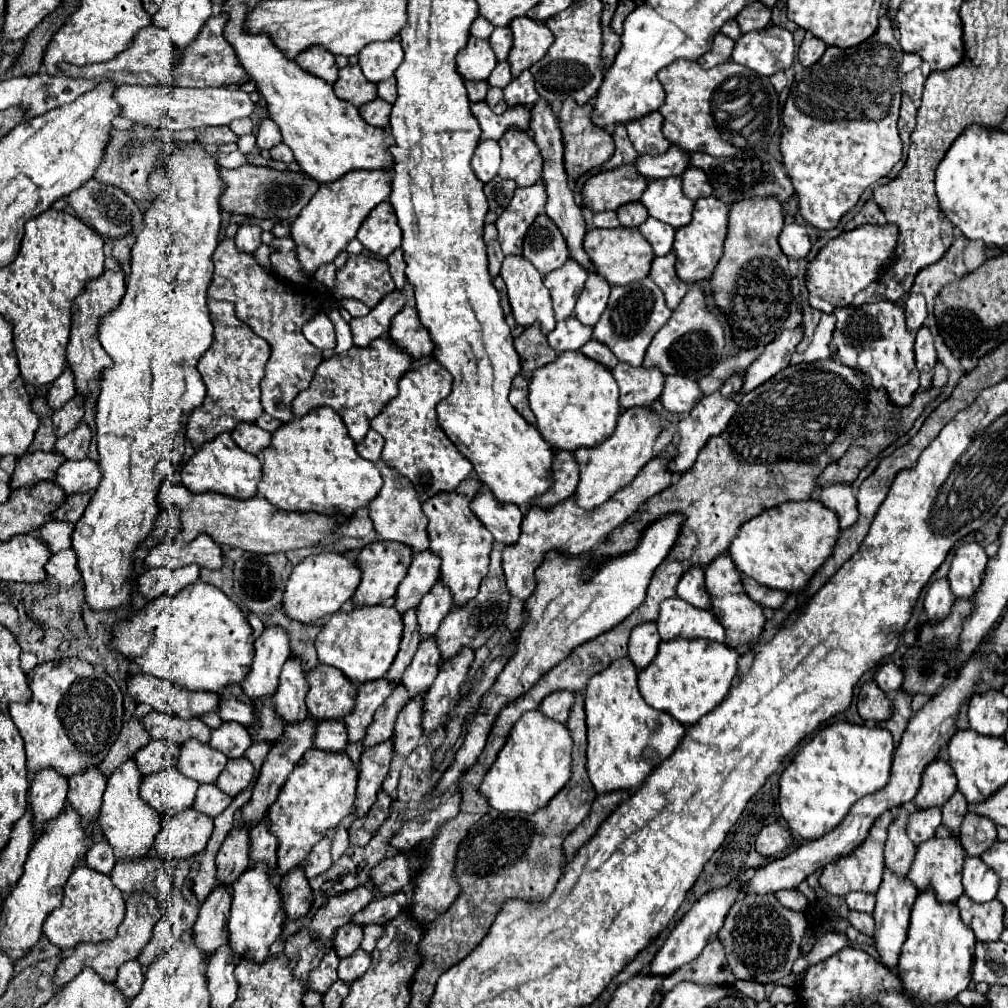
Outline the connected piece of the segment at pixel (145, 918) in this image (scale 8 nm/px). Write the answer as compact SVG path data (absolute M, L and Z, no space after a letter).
M137 891L137 895L129 895L129 899L125 899L127 903L127 915L123 919L123 923L117 929L115 939L111 941L101 941L101 943L79 943L75 947L75 951L65 957L59 967L57 967L57 975L55 975L55 985L61 987L67 981L71 981L75 975L79 975L79 971L83 967L93 967L105 981L115 981L119 967L129 961L129 959L137 959L139 953L143 951L143 947L149 943L151 939L151 931L153 925L163 917L163 911L159 907L159 901L149 895L147 891Z

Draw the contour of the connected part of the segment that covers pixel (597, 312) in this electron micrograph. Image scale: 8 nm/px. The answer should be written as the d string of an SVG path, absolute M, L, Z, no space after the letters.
M591 273L585 289L581 291L577 305L575 305L575 317L585 323L585 325L595 325L601 317L601 313L607 307L607 299L609 299L609 283L605 283L605 279L597 273Z

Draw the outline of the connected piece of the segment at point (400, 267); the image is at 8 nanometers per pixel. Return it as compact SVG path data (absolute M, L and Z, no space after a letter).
M399 247L397 251L393 251L393 255L387 257L387 263L391 267L391 275L393 275L393 281L397 285L397 289L401 289L407 279L405 279L405 261L403 261L403 249Z

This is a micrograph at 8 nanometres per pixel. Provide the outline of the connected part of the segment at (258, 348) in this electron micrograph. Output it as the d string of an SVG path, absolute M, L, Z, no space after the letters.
M207 299L211 311L211 323L215 327L213 343L199 359L199 373L207 385L207 395L201 407L193 409L187 421L187 435L195 447L203 441L215 439L219 433L229 433L239 421L255 421L263 407L259 403L259 381L263 377L265 363L269 359L269 343L253 333L249 325L237 319L235 307L229 301Z

